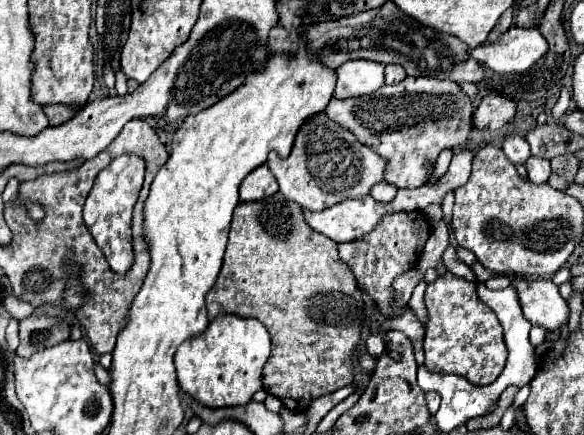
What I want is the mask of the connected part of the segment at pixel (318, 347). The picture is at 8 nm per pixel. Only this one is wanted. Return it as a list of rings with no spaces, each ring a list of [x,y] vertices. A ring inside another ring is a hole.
[[[282,193],[254,203],[240,203],[234,211],[232,227],[240,227],[240,231],[232,233],[220,275],[214,287],[206,293],[208,319],[234,313],[262,321],[272,341],[272,351],[262,371],[264,391],[282,399],[284,407],[290,411],[300,413],[316,397],[352,383],[352,357],[362,327],[362,293],[350,267],[338,257],[336,243],[326,235],[312,231],[304,221],[302,207],[288,201]]]

